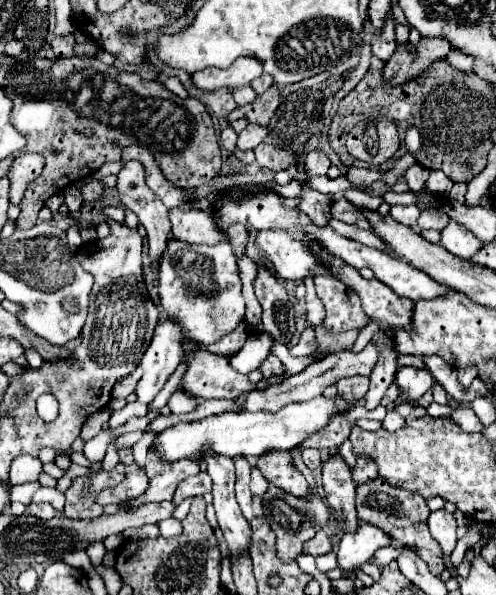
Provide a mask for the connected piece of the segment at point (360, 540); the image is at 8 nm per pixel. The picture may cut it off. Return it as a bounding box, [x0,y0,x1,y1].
[336,524,388,570]

